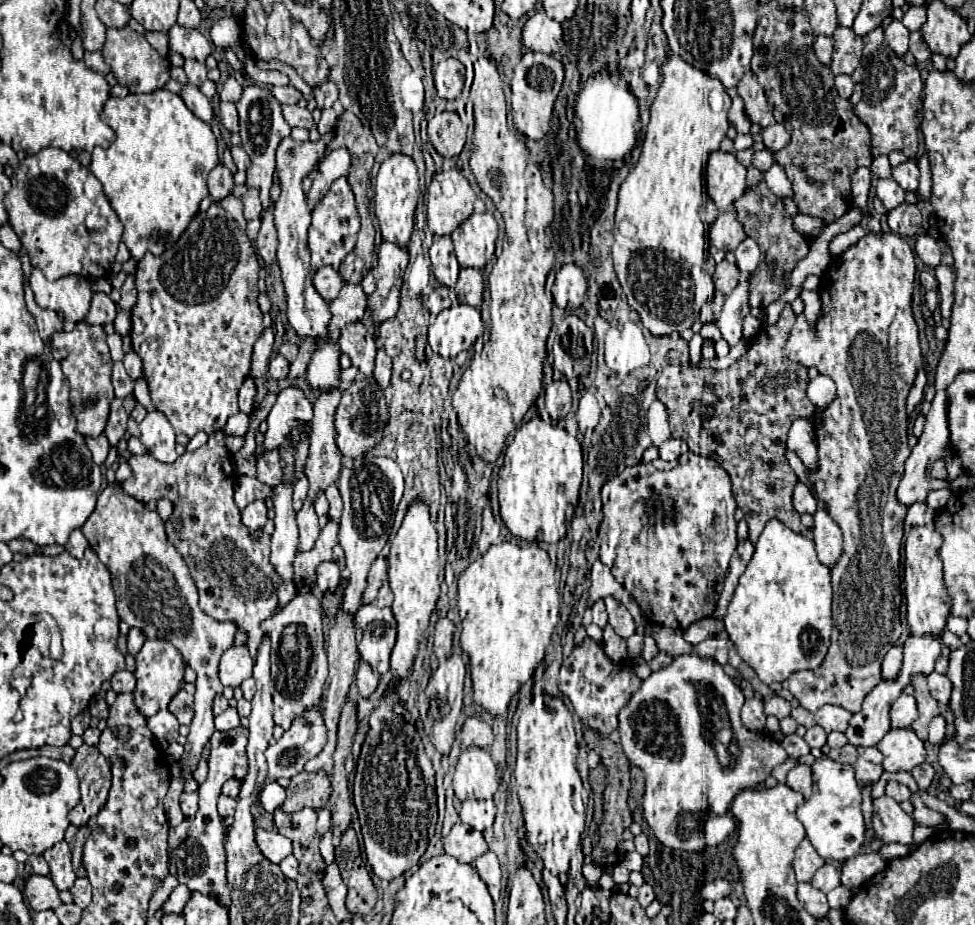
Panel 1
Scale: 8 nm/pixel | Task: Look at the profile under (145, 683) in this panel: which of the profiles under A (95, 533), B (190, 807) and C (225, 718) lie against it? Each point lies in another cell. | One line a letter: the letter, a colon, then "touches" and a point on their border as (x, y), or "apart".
A: touches (173, 645)
B: apart
C: apart

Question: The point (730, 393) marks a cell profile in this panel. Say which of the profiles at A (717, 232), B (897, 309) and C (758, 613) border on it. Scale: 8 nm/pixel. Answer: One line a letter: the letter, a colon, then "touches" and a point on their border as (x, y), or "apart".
A: apart
B: touches (785, 344)
C: touches (783, 523)

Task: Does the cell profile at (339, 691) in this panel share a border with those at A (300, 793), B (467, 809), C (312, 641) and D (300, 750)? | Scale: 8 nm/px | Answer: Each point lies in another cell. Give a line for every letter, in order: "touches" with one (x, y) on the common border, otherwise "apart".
A: touches (317, 770)
B: apart
C: touches (327, 669)
D: touches (326, 734)

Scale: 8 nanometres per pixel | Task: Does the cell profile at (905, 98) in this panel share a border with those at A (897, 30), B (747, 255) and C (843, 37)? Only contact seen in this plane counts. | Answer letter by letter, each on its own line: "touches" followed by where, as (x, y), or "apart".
A: touches (888, 45)
B: apart
C: touches (862, 55)

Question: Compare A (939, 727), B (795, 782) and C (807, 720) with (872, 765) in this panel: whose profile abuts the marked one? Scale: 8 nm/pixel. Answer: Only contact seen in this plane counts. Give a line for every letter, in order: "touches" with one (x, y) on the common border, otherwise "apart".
A: apart
B: apart
C: apart

